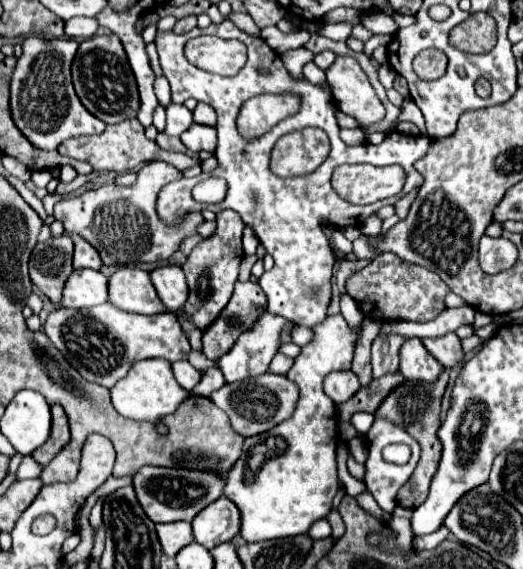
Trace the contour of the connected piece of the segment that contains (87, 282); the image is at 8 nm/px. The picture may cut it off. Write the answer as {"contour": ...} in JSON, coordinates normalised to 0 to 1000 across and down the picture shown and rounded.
{"contour":[[[141,475],[119,510],[119,538],[126,541],[176,541],[203,531],[207,489],[184,475]]]}

